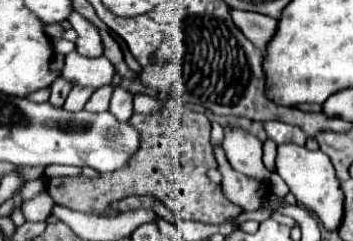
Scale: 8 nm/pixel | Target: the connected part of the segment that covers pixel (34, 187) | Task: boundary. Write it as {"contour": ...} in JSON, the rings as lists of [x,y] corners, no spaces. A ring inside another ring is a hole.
{"contour":[[[38,177],[38,179],[34,179],[34,181],[28,181],[24,187],[22,187],[22,191],[20,191],[20,195],[22,195],[22,201],[26,203],[26,201],[30,201],[30,199],[34,199],[38,193],[42,193],[46,189],[46,181],[42,179],[42,177]]]}

